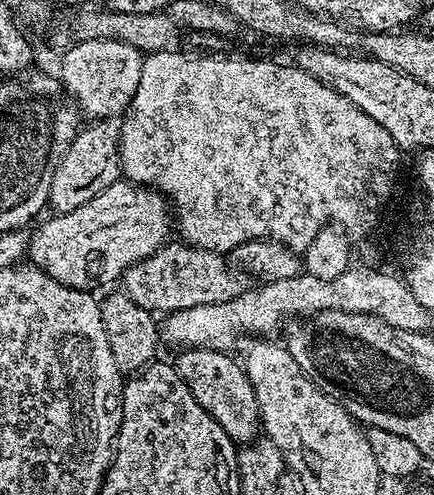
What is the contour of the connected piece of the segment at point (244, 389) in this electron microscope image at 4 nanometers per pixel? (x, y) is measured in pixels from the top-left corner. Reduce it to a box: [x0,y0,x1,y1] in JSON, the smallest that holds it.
[176,347,262,445]

